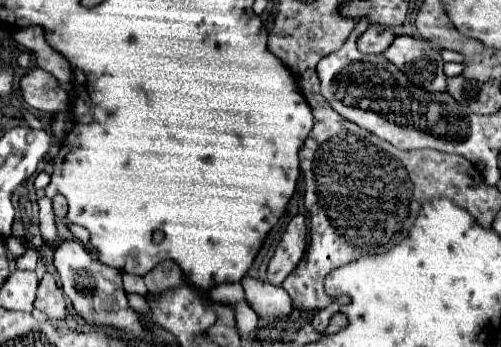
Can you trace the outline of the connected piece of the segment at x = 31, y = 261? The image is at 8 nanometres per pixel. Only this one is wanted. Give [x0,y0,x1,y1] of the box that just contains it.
[16,245,38,270]

